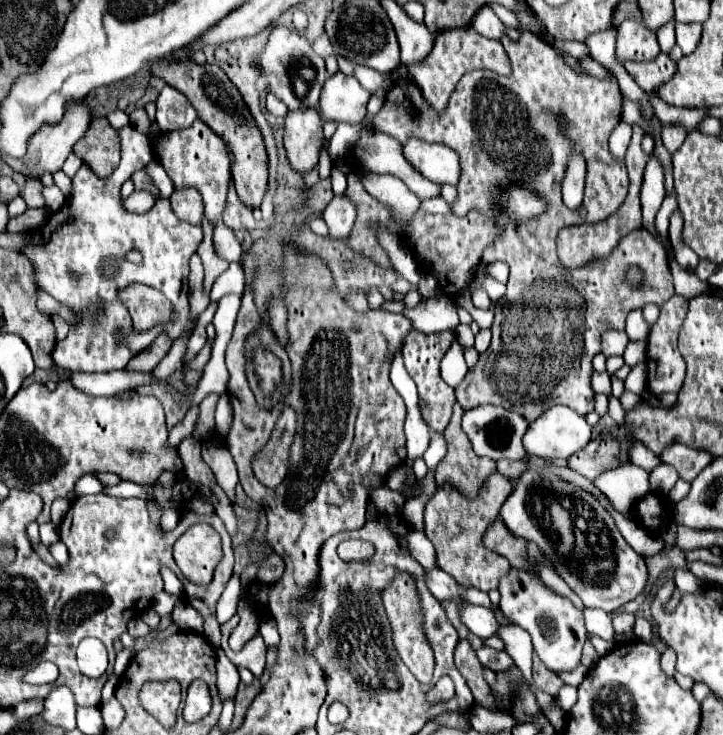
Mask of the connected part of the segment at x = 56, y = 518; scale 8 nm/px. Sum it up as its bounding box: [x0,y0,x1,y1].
[51,499,69,525]

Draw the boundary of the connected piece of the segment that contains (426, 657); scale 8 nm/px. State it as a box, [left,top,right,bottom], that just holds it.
[383,573,435,683]

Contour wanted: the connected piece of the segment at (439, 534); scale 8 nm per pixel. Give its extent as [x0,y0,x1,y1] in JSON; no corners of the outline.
[425,471,511,591]

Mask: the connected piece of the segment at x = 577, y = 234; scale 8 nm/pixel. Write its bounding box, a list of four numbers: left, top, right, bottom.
[557,125,649,269]

